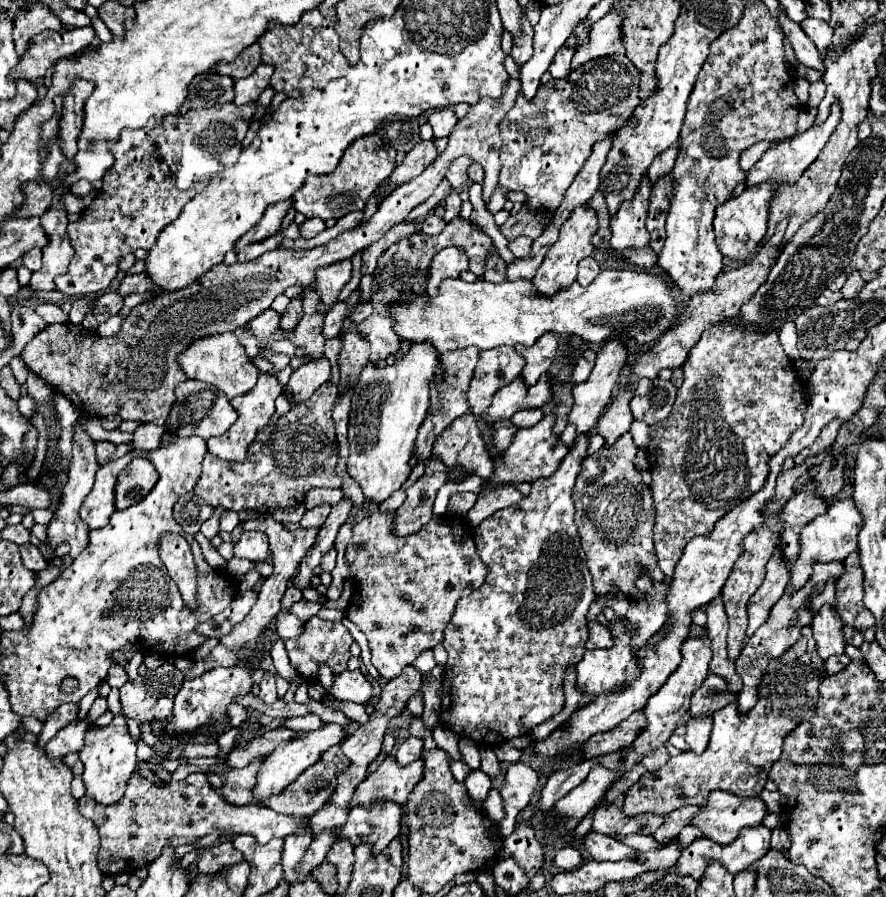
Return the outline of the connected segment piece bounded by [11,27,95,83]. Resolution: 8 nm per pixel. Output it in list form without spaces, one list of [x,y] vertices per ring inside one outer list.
[[[79,27],[73,31],[43,31],[31,39],[25,55],[21,55],[17,67],[11,71],[11,81],[27,79],[37,81],[45,75],[49,67],[57,63],[61,57],[69,57],[77,51],[89,47],[95,37],[93,27]]]

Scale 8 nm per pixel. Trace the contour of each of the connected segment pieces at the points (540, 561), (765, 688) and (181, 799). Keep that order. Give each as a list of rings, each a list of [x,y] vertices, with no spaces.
[[[579,435],[577,441],[573,443],[573,447],[569,449],[569,455],[563,459],[561,467],[557,469],[557,473],[553,477],[537,479],[533,483],[531,495],[523,497],[517,505],[511,505],[511,507],[505,507],[505,509],[493,513],[479,527],[475,527],[475,543],[477,543],[477,549],[479,549],[479,557],[481,557],[483,563],[489,565],[489,575],[487,575],[487,581],[475,593],[471,593],[469,597],[459,599],[459,603],[455,607],[455,615],[451,619],[451,625],[445,629],[445,641],[443,641],[443,647],[447,651],[447,665],[445,665],[445,671],[443,671],[443,705],[441,705],[439,719],[441,719],[443,727],[451,729],[459,737],[473,739],[475,743],[481,743],[481,745],[499,745],[499,743],[505,743],[505,741],[509,741],[513,737],[529,735],[529,731],[535,725],[551,719],[553,715],[557,715],[563,709],[565,671],[567,671],[567,667],[579,663],[583,659],[583,655],[585,655],[585,643],[587,643],[587,637],[589,637],[587,611],[589,611],[591,601],[595,599],[593,585],[591,585],[591,575],[589,575],[587,561],[585,561],[585,551],[581,547],[581,541],[579,541],[579,535],[577,535],[577,527],[573,523],[575,507],[573,507],[573,497],[571,497],[573,485],[575,485],[575,477],[579,475],[581,463],[585,459],[587,441],[589,441],[587,435]]]
[[[793,649],[783,655],[769,659],[769,665],[759,683],[757,705],[741,715],[737,703],[729,703],[713,713],[713,733],[709,747],[701,753],[679,753],[671,757],[661,769],[647,771],[635,783],[625,797],[623,811],[627,815],[639,813],[659,813],[669,815],[685,805],[705,805],[707,797],[715,789],[729,791],[739,797],[757,796],[763,791],[773,763],[779,759],[783,749],[783,739],[803,721],[815,715],[815,705],[819,699],[819,685],[825,677],[825,661],[817,657],[817,651],[803,653],[799,657]]]
[[[135,773],[127,781],[127,791],[117,803],[101,805],[85,795],[79,801],[79,807],[81,813],[89,817],[99,829],[101,847],[97,859],[99,871],[103,875],[133,873],[155,861],[165,845],[179,847],[185,843],[193,843],[213,831],[229,835],[251,833],[257,841],[267,843],[273,837],[283,839],[291,833],[303,833],[309,829],[309,821],[295,821],[295,817],[287,817],[255,805],[239,807],[227,803],[215,789],[209,787],[207,775],[203,773],[189,775],[185,781],[169,781],[163,787],[157,787]]]

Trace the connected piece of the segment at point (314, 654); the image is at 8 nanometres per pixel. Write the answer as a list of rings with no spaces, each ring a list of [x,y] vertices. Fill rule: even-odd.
[[[311,617],[305,623],[305,633],[297,639],[285,641],[285,647],[289,653],[291,665],[299,671],[301,677],[305,677],[309,683],[313,683],[313,681],[317,681],[317,669],[321,663],[327,663],[333,669],[333,673],[341,673],[347,667],[347,661],[351,657],[349,649],[353,645],[353,641],[355,639],[351,637],[349,629],[343,623],[333,623],[333,621],[323,621],[319,617]]]

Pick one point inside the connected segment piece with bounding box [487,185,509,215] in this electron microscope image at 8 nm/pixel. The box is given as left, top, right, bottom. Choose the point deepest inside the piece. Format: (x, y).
(497, 201)

